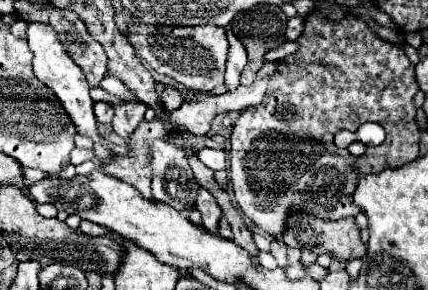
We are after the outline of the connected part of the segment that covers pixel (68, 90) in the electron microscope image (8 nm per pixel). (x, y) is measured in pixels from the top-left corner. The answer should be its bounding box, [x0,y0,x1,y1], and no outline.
[27,20,111,164]

